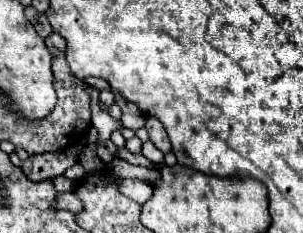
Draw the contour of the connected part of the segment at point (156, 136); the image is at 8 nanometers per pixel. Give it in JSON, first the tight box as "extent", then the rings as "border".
{"extent":[146,116,172,154],"border":[[[148,116],[148,118],[146,118],[146,130],[148,130],[148,134],[150,134],[152,144],[154,144],[160,152],[164,152],[164,154],[172,152],[172,144],[170,144],[170,140],[168,140],[168,134],[166,134],[164,126],[158,122],[158,118]]]}

